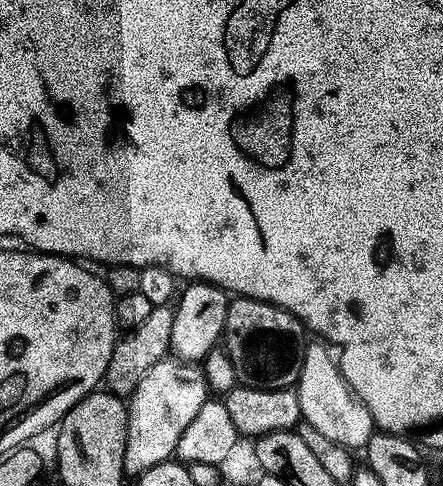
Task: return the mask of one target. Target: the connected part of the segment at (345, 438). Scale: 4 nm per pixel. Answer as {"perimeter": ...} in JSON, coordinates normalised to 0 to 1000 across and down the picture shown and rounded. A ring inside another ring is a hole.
{"perimeter":[[[731,704],[711,706],[693,710],[682,778],[668,796],[682,862],[713,881],[716,889],[786,928],[819,928],[828,924],[835,901],[849,891],[847,864],[833,840],[806,821],[801,807],[779,786],[761,735],[740,726],[743,710]]]}

